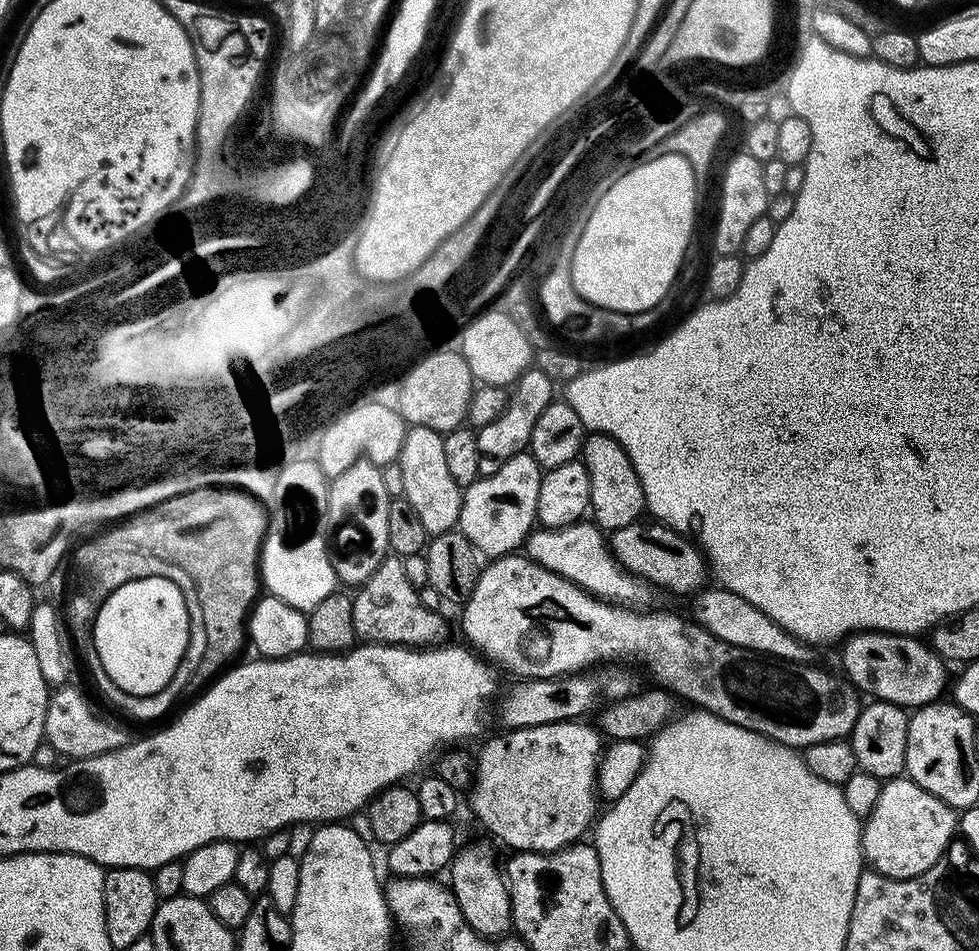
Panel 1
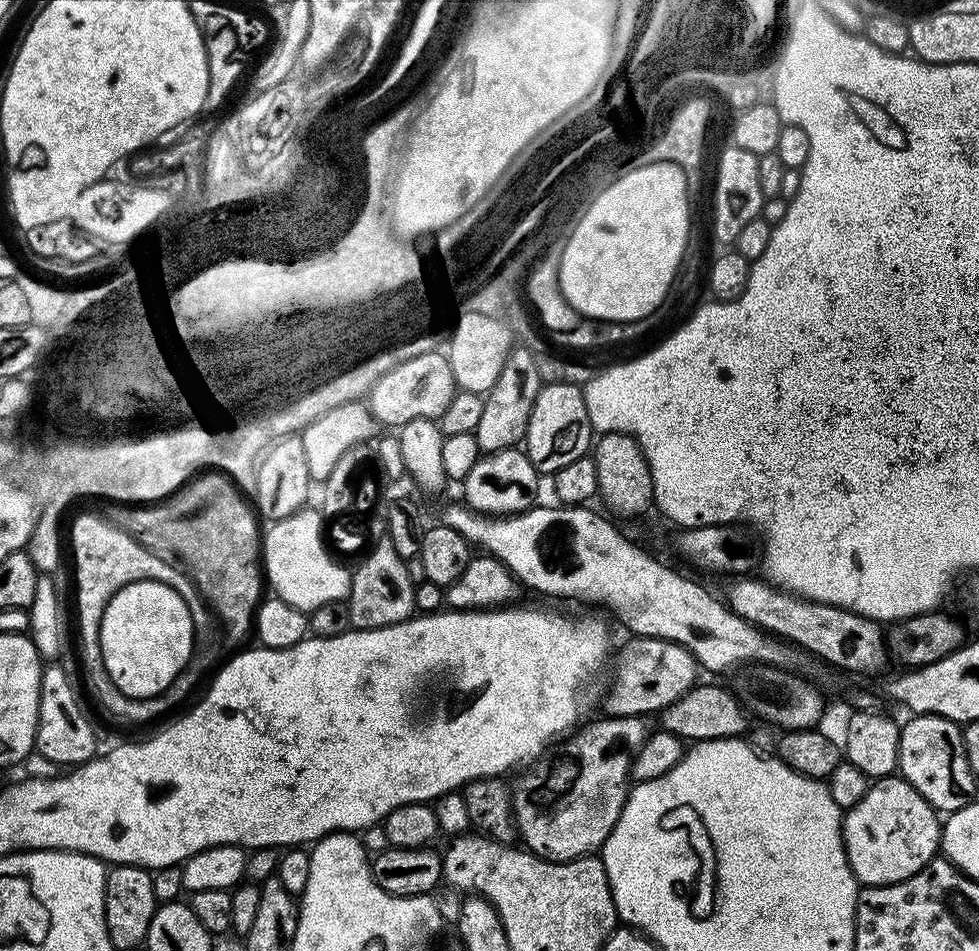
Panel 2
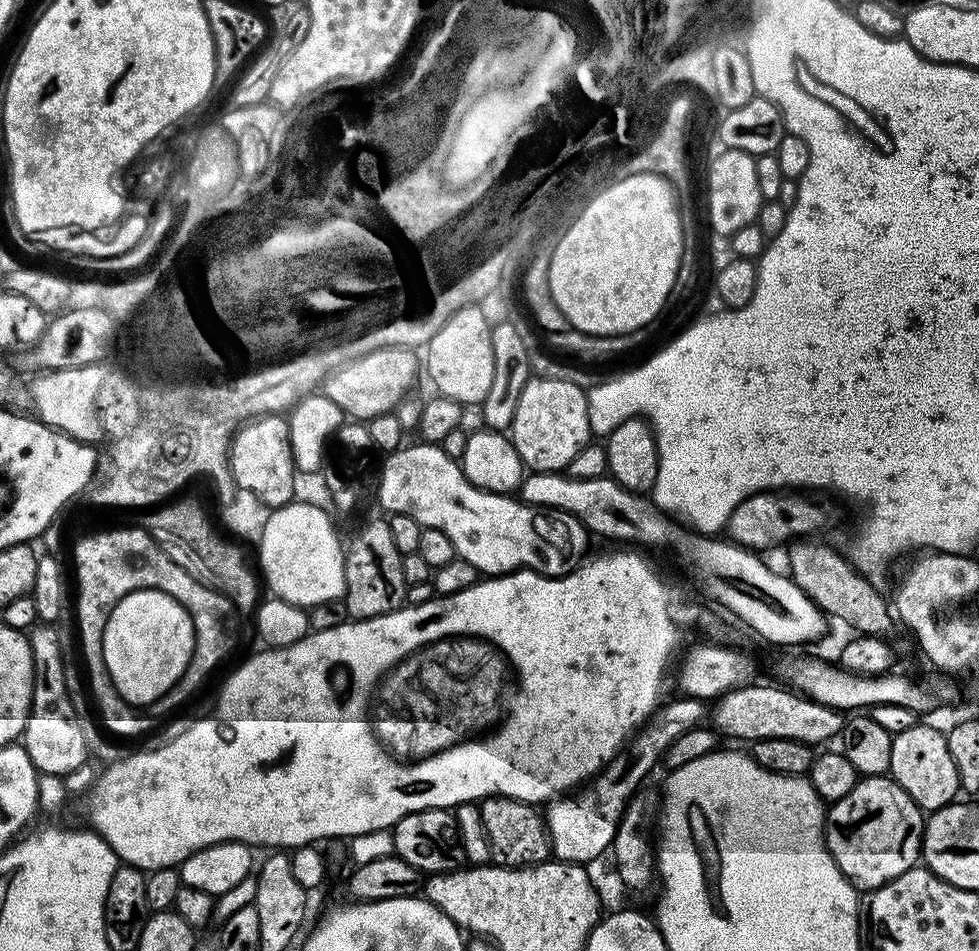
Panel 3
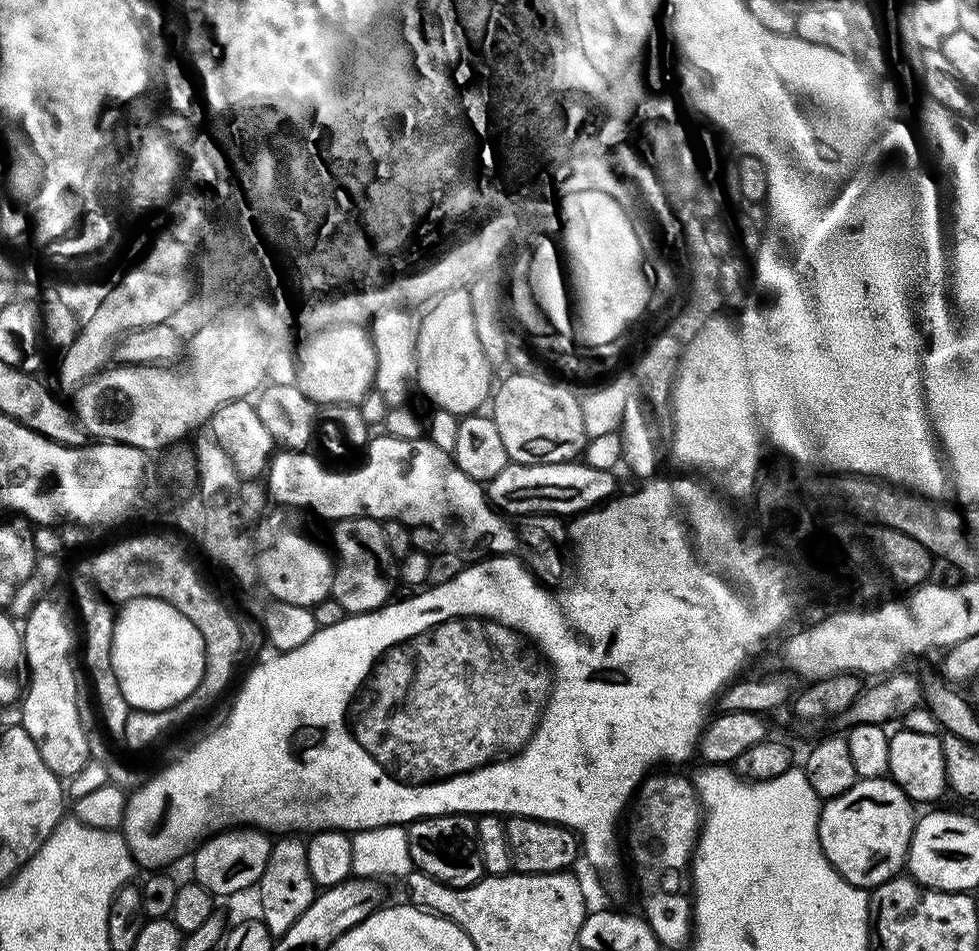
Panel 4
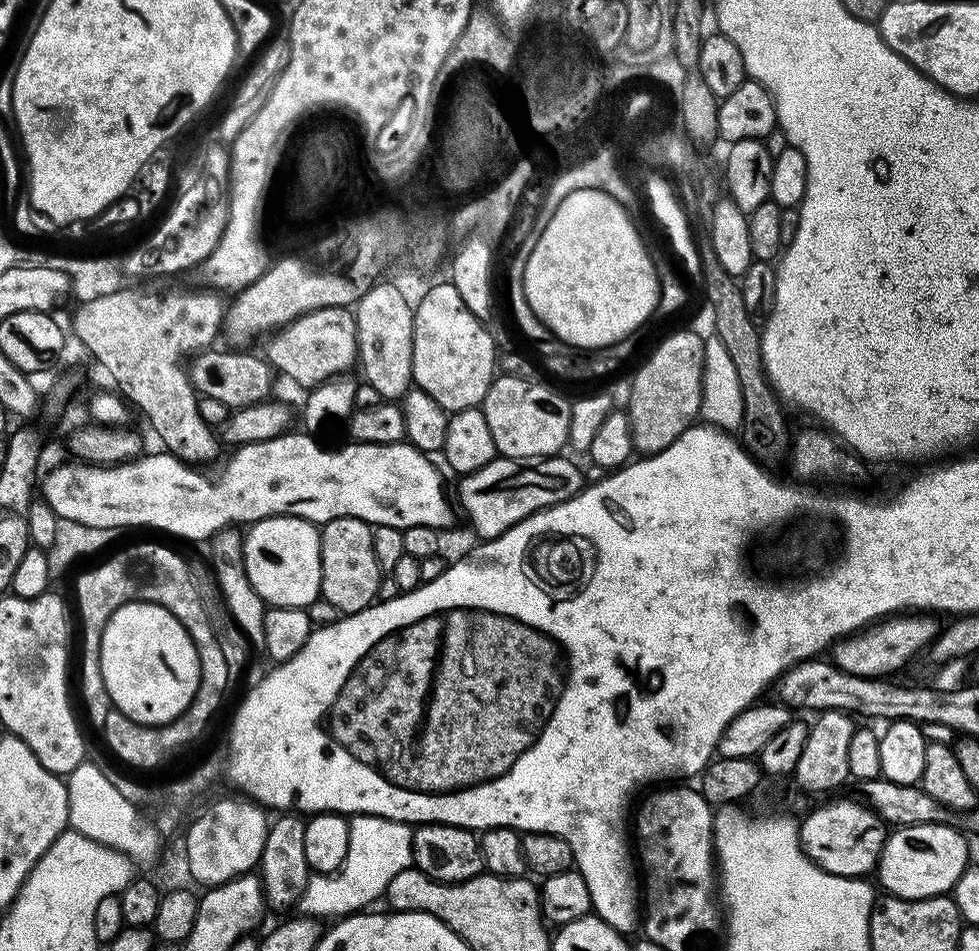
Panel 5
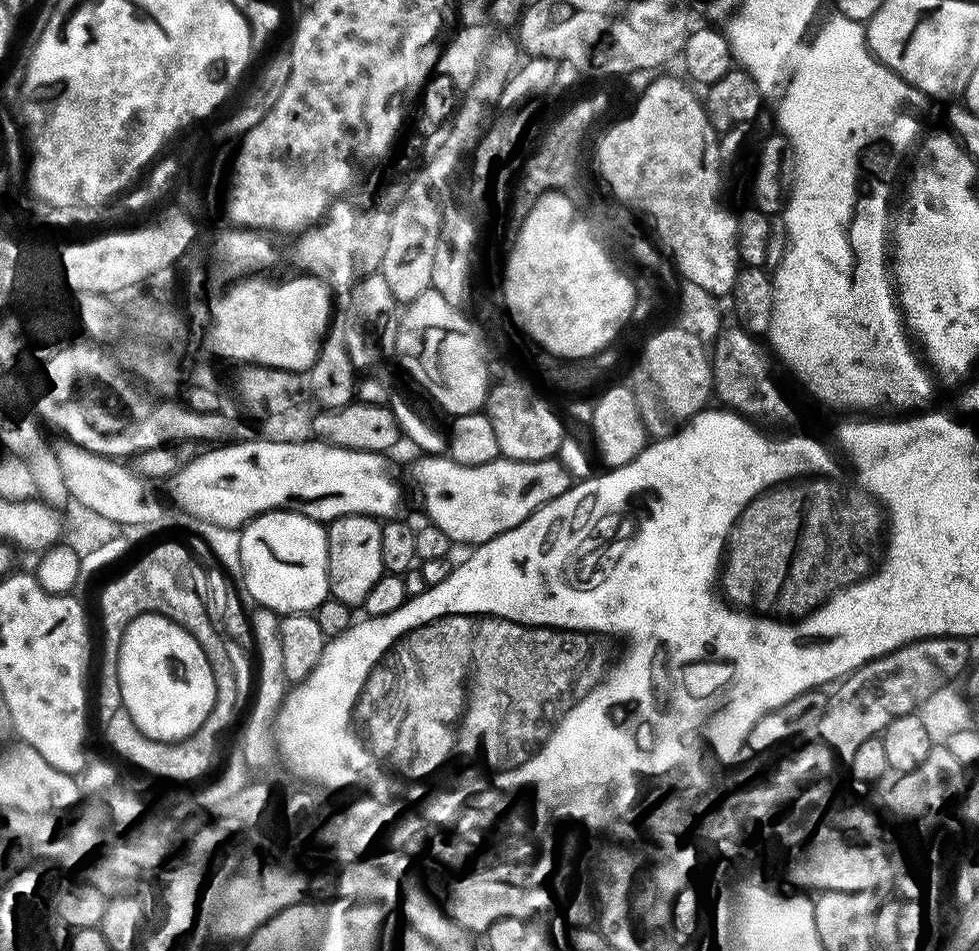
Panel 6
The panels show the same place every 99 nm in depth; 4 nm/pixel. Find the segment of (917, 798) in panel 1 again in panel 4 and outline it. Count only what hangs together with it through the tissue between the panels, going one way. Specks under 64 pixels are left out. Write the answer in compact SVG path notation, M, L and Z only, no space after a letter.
M887 775L861 776L852 781L843 797L827 801L821 807L816 819L816 837L822 854L828 859L832 869L850 887L868 894L880 884L885 884L892 876L899 876L909 863L917 819L918 812L912 801L906 798L906 794L902 794L902 790L898 790L898 786L894 786L894 782L889 780Z

